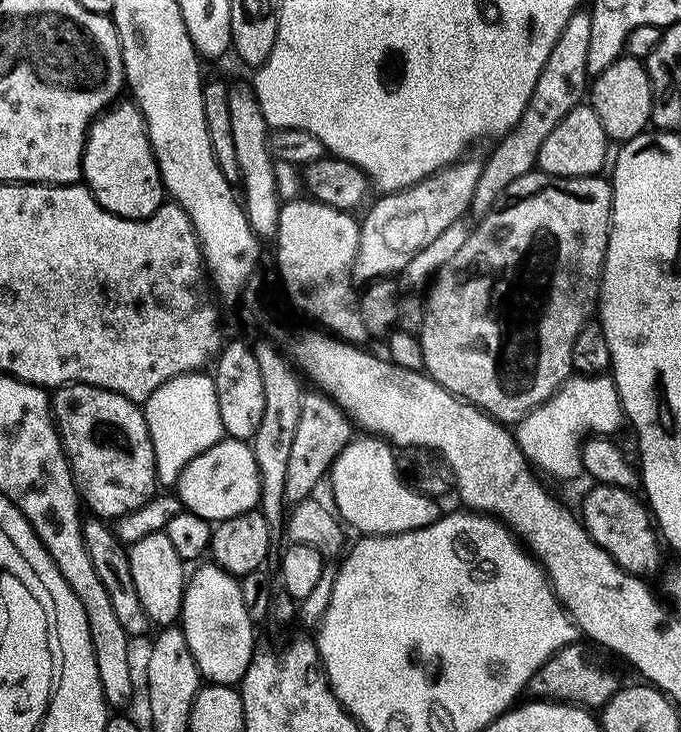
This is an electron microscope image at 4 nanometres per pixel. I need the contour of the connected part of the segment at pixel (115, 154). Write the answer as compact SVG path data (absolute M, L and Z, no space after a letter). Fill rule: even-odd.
M117 102L101 112L88 127L80 170L83 183L106 211L127 220L145 220L165 203L166 193L144 128L144 115L135 103L124 103Z

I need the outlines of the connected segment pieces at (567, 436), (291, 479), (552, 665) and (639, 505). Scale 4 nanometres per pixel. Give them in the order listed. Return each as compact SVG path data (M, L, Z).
M573 374L561 384L559 392L515 425L514 435L529 464L541 473L549 472L560 480L572 480L582 472L580 449L585 439L593 434L611 437L625 420L624 407L620 404L620 395L611 375Z
M316 390L303 393L300 422L294 437L289 463L287 465L286 480L284 482L283 502L285 507L296 506L300 501L311 497L320 480L329 473L333 461L352 439L354 426L340 407L331 397Z
M573 642L552 657L528 679L527 691L537 700L554 700L558 704L579 704L589 710L599 710L622 686L610 669L599 664L580 642Z
M593 483L591 487L580 504L580 512L578 508L578 516L593 542L602 546L613 562L631 576L649 578L656 571L659 573L660 563L664 560L660 553L662 540L645 501L639 495L636 497L635 491L613 484Z

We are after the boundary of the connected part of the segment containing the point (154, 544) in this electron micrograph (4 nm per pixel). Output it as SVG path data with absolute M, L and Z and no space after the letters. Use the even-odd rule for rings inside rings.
M164 531L146 534L146 538L138 538L127 549L130 575L134 578L134 590L137 591L141 609L149 621L156 626L172 626L179 621L180 611L184 605L184 586L186 583L186 562L178 558L170 538Z

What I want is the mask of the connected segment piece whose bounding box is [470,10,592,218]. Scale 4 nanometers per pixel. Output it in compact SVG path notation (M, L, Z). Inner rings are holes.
M577 10L562 26L562 34L558 34L558 42L554 42L554 50L550 50L550 58L546 58L546 66L542 66L542 74L538 74L538 82L534 82L534 90L530 94L530 102L526 102L526 110L522 110L522 118L510 131L495 141L492 153L483 159L482 175L478 178L478 187L474 189L474 198L470 209L473 217L485 216L497 207L503 197L506 186L536 168L538 150L542 150L542 142L550 138L554 126L570 114L570 110L581 107L583 98L590 88L588 74L588 55L590 54L590 22L592 13L588 10Z

